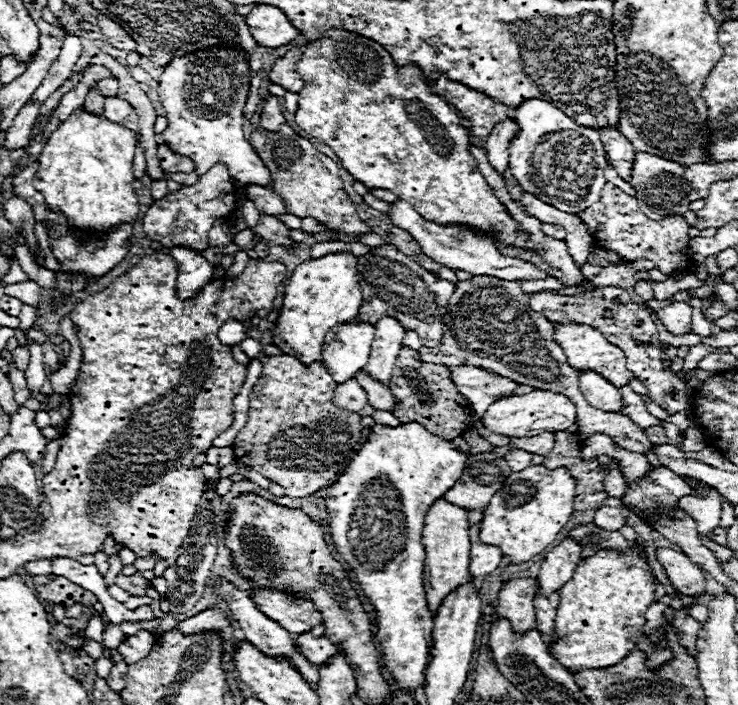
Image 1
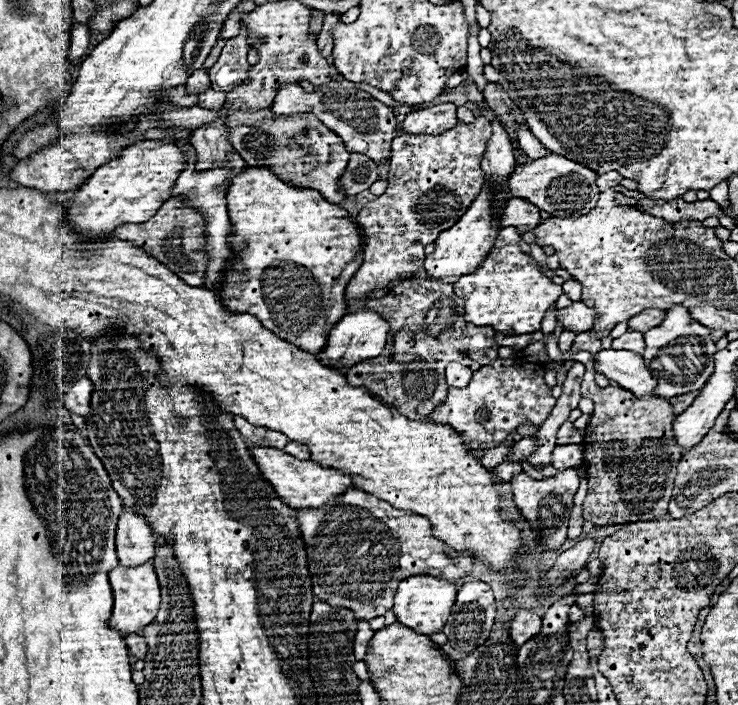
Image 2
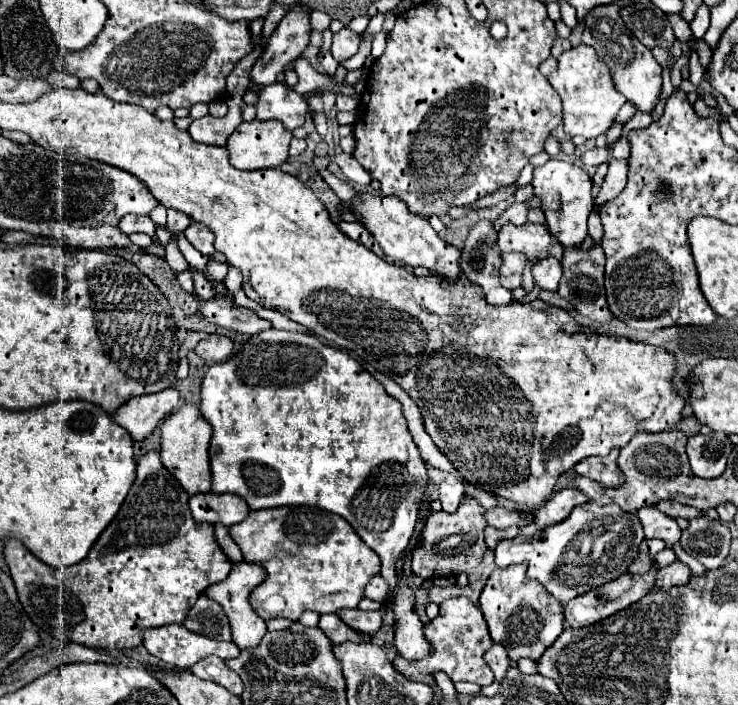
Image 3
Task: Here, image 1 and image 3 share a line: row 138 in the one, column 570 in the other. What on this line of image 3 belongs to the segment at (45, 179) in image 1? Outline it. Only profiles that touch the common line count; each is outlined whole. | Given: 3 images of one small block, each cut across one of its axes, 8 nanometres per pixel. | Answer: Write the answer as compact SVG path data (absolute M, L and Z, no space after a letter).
M578 44L558 56L558 68L548 76L550 86L562 98L562 112L564 112L564 132L568 136L584 136L596 138L604 134L612 120L616 118L618 110L622 108L624 100L614 92L614 82L610 80L610 70L598 58L596 50L586 44Z

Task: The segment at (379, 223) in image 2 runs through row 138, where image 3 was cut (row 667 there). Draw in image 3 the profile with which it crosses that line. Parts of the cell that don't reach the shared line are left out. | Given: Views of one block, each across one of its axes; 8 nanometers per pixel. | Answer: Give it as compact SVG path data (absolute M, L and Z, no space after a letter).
M464 596L448 598L440 604L440 612L434 620L424 624L424 638L430 642L432 654L422 660L406 660L400 654L392 660L396 672L400 672L404 678L422 682L428 686L434 686L434 672L446 672L452 682L474 682L478 686L488 686L494 680L494 674L484 664L484 652L492 646L492 638L486 626L486 620L482 616L482 610L472 604Z

